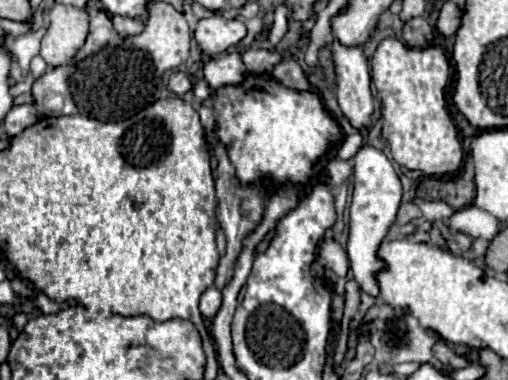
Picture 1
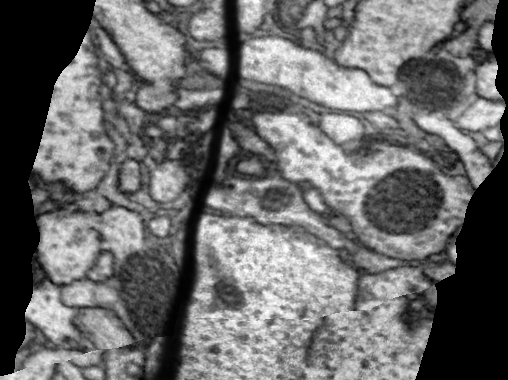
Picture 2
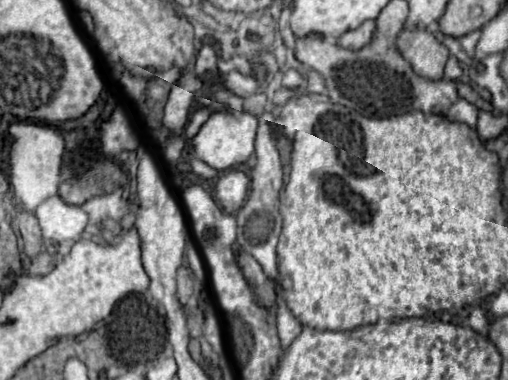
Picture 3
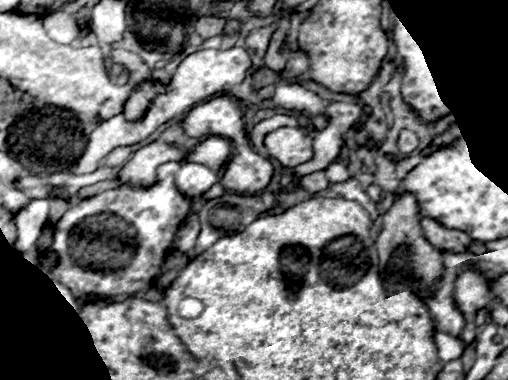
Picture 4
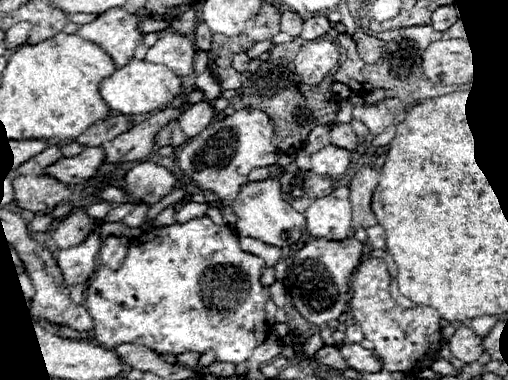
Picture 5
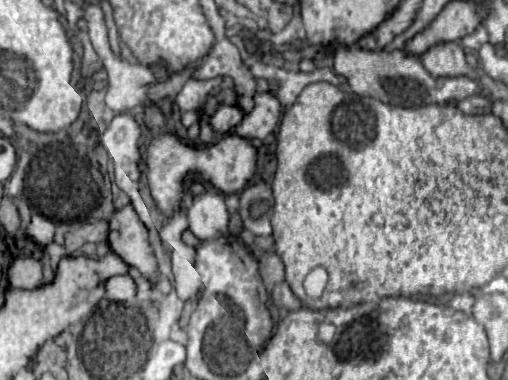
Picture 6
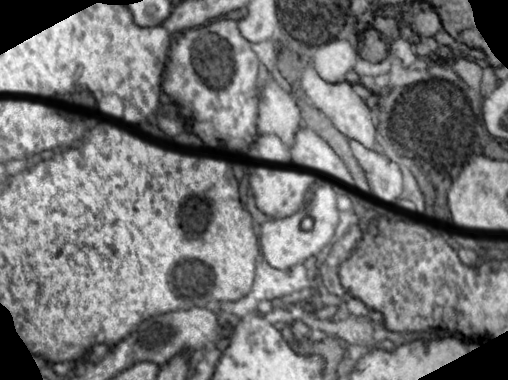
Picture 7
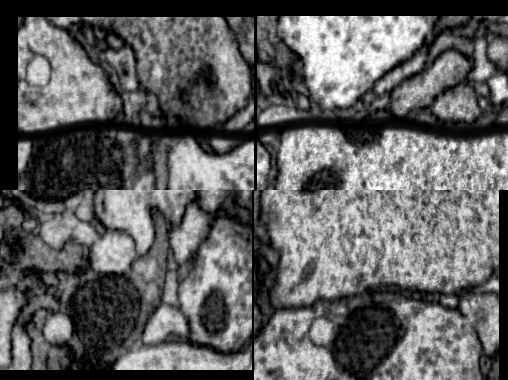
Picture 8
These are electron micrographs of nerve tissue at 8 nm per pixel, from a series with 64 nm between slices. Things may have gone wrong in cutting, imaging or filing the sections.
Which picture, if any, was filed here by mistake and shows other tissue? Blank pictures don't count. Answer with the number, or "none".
5

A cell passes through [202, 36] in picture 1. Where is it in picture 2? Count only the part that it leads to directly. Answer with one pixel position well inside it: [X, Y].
[129, 181]

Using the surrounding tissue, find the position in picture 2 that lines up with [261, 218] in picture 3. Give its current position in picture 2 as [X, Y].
[265, 200]

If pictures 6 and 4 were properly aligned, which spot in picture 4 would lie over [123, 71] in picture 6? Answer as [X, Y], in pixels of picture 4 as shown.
[277, 33]

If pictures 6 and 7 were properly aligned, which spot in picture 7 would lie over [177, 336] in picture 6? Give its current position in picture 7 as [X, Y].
[261, 42]

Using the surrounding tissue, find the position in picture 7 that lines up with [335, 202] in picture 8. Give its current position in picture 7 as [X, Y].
[162, 190]

